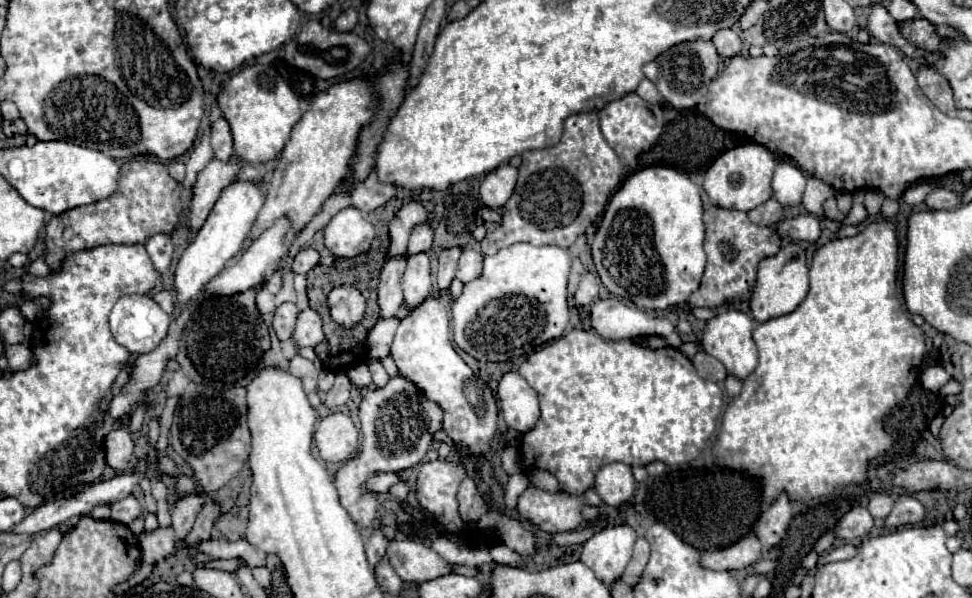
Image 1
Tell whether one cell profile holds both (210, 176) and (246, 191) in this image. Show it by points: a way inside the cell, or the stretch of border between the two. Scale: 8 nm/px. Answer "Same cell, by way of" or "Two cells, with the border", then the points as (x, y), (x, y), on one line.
Two cells, with the border (192, 236), (198, 233), (200, 228), (206, 223), (222, 190), (237, 179)

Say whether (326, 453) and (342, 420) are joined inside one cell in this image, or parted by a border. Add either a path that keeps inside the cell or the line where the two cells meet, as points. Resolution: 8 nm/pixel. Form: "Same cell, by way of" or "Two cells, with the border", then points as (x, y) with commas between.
Same cell, by way of (334, 437)

